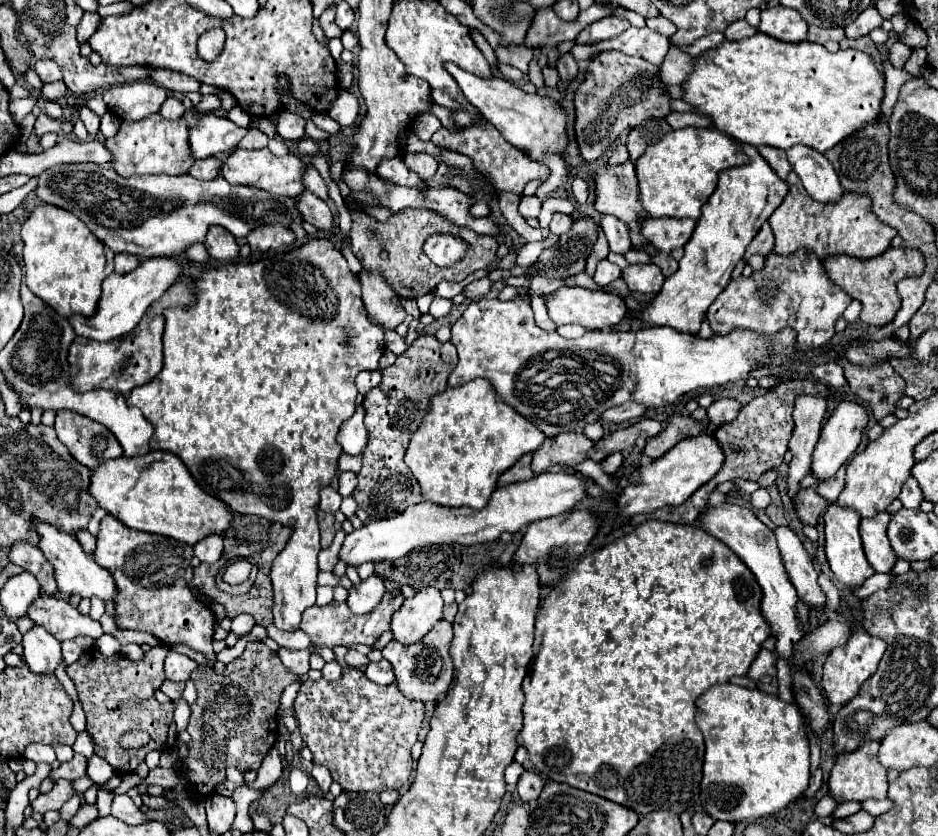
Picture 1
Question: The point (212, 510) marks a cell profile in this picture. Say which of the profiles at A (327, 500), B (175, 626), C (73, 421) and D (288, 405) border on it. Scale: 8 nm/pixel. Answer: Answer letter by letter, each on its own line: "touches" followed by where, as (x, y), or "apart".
A: apart
B: touches (149, 532)
C: touches (107, 461)
D: touches (192, 475)

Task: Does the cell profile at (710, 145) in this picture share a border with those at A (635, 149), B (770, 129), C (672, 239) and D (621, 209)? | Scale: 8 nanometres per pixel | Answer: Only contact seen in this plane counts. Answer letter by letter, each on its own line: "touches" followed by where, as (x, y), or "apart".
A: touches (650, 145)
B: touches (724, 132)
C: touches (672, 217)
D: touches (638, 192)

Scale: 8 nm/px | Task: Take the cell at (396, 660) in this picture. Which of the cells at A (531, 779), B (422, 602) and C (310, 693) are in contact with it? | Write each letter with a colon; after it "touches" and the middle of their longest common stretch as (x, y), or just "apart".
A: apart
B: touches (406, 644)
C: touches (408, 696)

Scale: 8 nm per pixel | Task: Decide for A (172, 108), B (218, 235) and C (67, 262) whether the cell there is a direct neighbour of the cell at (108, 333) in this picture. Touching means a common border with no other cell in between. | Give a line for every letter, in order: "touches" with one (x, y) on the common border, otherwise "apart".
A: apart
B: apart
C: touches (96, 303)

